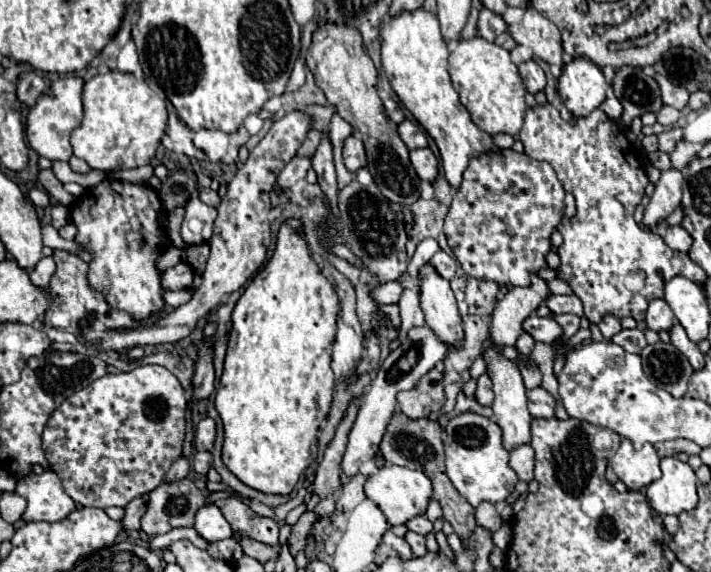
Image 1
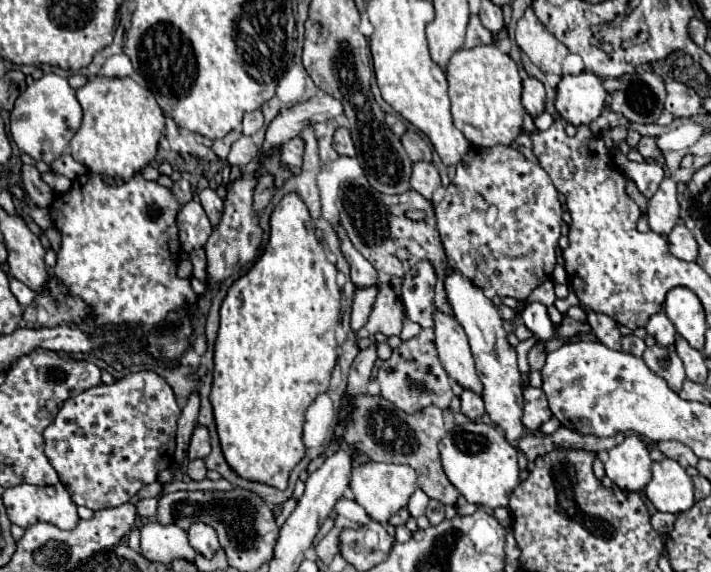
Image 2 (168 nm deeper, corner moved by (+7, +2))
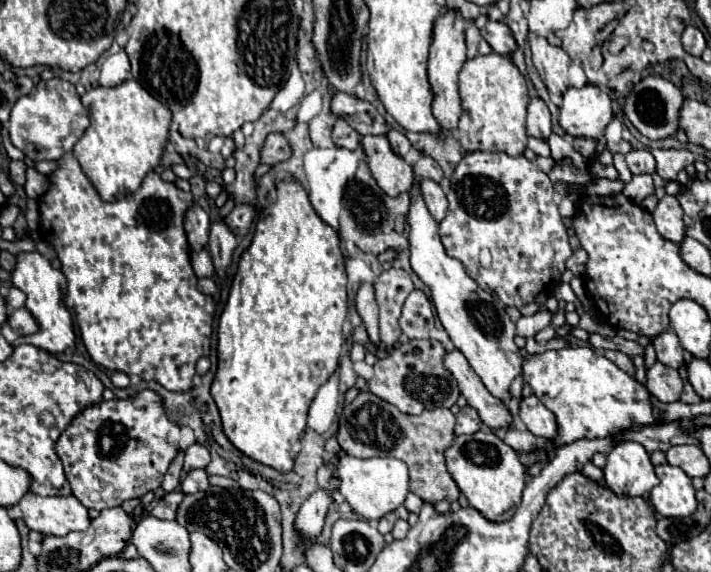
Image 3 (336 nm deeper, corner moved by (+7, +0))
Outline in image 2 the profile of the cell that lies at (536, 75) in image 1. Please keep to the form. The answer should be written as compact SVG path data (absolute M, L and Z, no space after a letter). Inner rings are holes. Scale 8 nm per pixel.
M527 77L523 79L523 105L525 111L537 117L545 109L545 87L539 79Z

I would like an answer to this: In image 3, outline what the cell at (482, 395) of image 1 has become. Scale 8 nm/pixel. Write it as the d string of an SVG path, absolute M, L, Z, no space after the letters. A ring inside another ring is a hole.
M463 407L457 415L457 425L455 425L455 435L471 435L481 429L481 419L473 407Z

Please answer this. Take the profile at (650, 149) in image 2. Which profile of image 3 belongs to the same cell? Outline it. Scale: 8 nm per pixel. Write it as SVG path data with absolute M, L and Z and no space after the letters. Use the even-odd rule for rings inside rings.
M633 149L633 151L629 151L625 155L625 163L627 163L627 167L629 167L629 171L633 175L641 175L641 173L651 175L655 171L655 159L653 159L653 155L649 151Z

